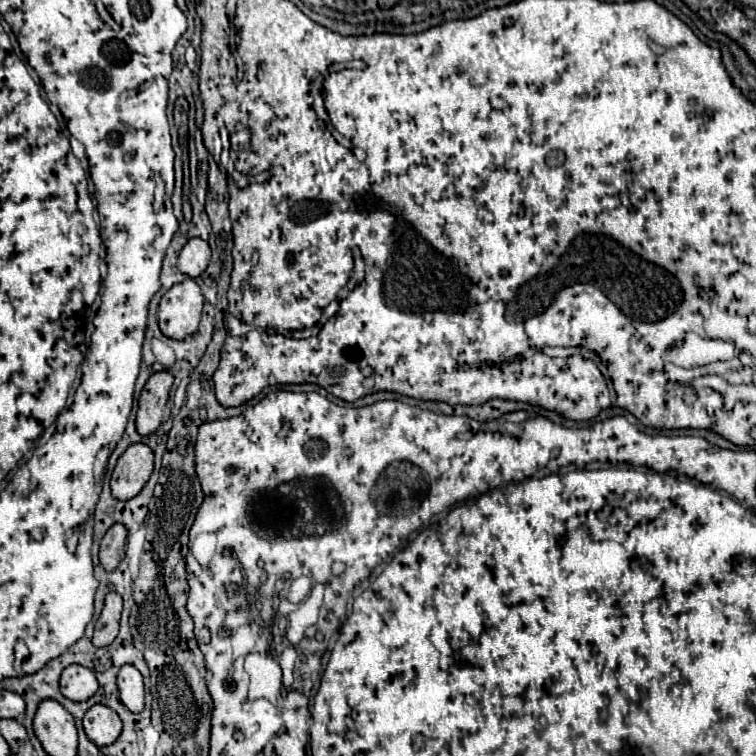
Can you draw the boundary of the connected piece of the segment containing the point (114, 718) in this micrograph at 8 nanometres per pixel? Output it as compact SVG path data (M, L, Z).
M93 705L83 717L83 727L85 727L87 737L97 747L105 747L105 745L111 745L119 737L121 719L113 709L105 705Z

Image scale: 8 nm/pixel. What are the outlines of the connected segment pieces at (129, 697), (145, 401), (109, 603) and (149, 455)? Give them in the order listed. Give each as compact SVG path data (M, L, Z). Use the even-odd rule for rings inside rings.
M123 665L117 675L119 699L121 703L133 711L143 711L143 677L135 665Z
M169 371L153 373L139 397L137 409L137 431L139 435L151 435L159 429L163 421L163 411L169 399L169 389L173 385L173 375Z
M111 591L105 597L105 607L101 617L95 623L95 633L93 633L93 643L95 647L105 647L113 643L113 639L119 633L119 619L121 619L121 609L123 609L123 599Z
M145 443L129 445L111 475L111 493L119 501L133 499L153 473L153 451Z

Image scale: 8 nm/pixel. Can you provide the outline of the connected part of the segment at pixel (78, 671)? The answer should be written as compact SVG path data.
M69 665L61 673L61 693L71 701L87 701L95 695L99 683L95 675L83 665Z

